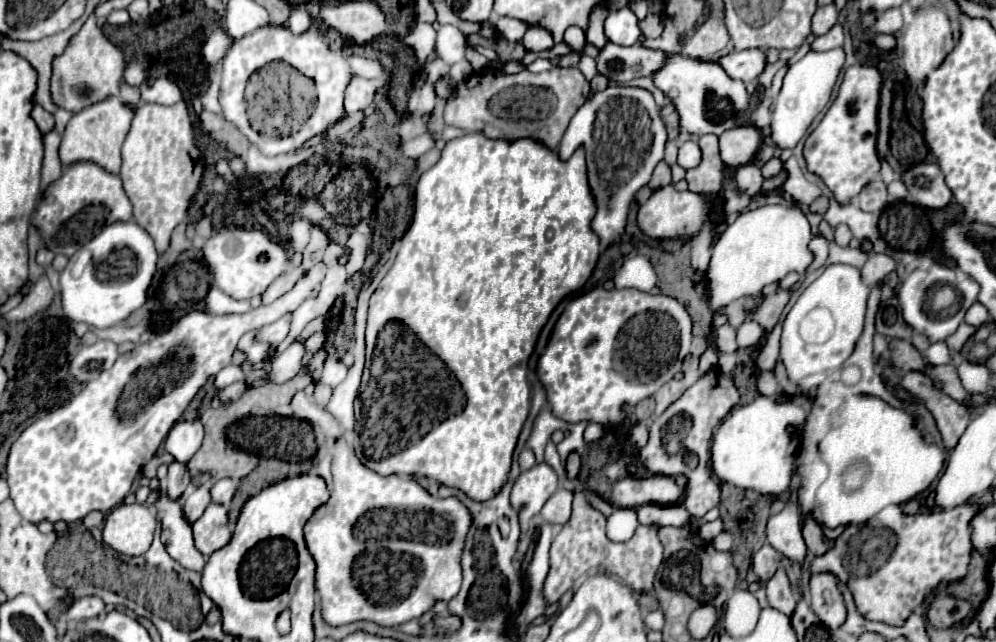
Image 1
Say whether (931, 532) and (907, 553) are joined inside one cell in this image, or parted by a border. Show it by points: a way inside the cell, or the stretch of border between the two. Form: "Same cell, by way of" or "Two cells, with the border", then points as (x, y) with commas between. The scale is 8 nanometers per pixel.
Same cell, by way of (915, 537)

